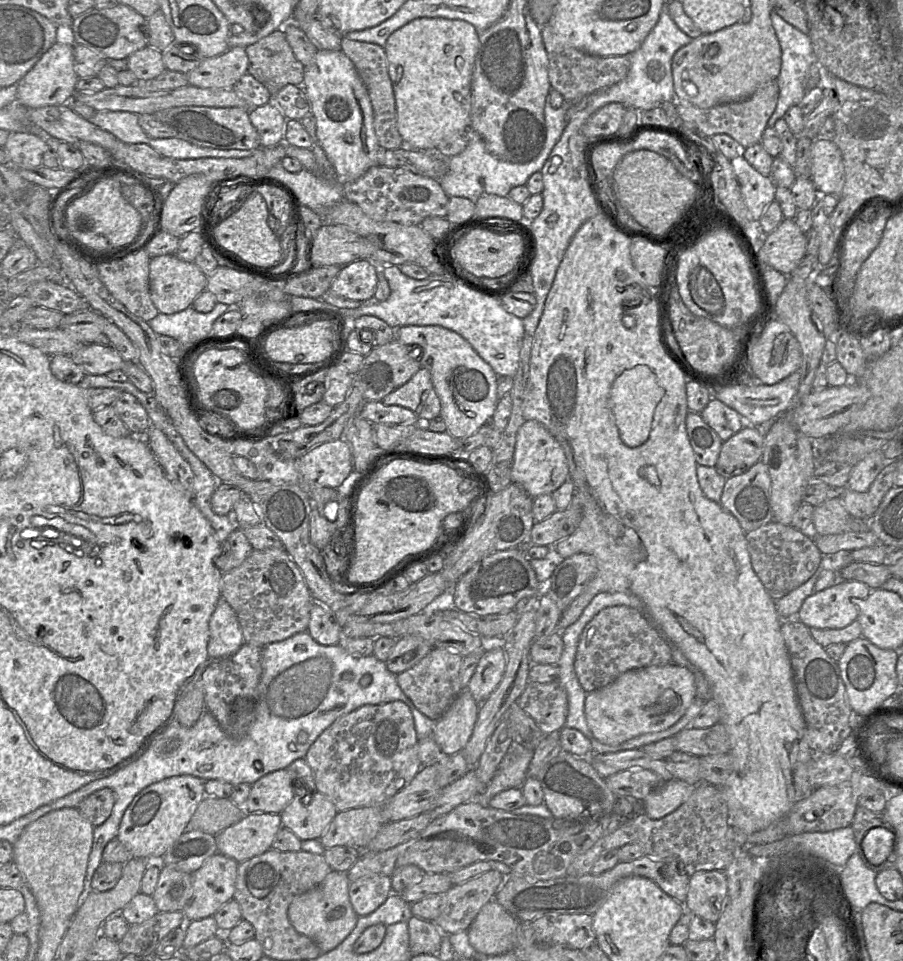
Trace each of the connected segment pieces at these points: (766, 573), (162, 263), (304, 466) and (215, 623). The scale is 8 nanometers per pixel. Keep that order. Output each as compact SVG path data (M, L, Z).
M771 521L746 532L751 564L770 597L775 601L805 583L818 569L822 553L814 542L812 531Z
M175 254L156 256L149 264L151 300L163 314L174 314L192 306L195 298L206 290L208 276L194 262L186 262Z
M342 438L323 443L294 460L303 479L320 487L337 488L352 472L352 453Z
M221 596L209 620L208 656L211 660L230 656L243 644L244 638L238 617Z

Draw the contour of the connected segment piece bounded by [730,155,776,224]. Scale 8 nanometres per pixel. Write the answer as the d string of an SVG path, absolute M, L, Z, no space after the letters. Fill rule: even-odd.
M743 155L730 160L747 210L751 224L757 224L768 205L774 201L776 185L770 176L755 170Z

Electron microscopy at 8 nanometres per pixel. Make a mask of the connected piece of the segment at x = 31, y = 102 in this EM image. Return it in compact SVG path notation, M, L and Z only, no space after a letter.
M56 42L17 83L17 102L26 108L67 104L76 93L73 44Z

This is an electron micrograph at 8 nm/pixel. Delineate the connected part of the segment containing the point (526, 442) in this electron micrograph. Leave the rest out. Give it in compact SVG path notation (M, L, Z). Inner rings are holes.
M528 420L518 430L511 471L512 483L520 485L532 498L552 494L569 478L569 465L560 443L538 421Z

